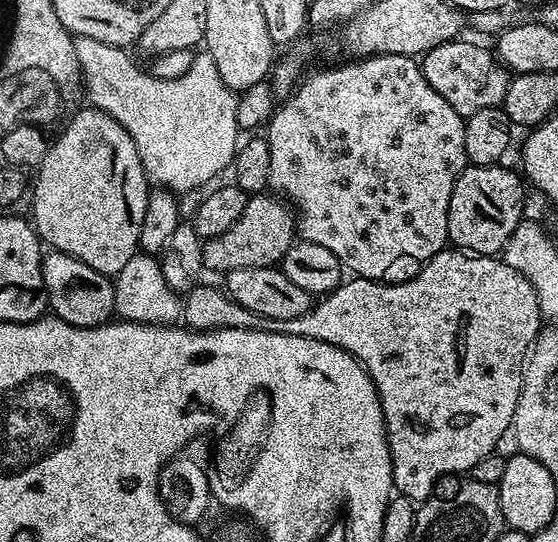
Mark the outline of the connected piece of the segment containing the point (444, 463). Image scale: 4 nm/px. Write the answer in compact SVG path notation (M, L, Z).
M445 249L432 256L421 267L424 268L413 279L408 279L405 283L388 283L389 281L373 281L359 277L349 278L333 291L325 294L305 315L298 317L294 321L274 321L273 319L262 317L258 313L250 313L250 309L235 303L232 296L225 293L221 288L220 292L216 287L197 285L183 296L182 319L193 331L250 329L252 327L256 331L277 331L287 335L310 337L311 339L326 341L330 345L346 349L346 353L353 355L368 370L368 375L376 386L376 392L380 398L380 404L384 413L384 424L388 430L388 444L392 454L393 488L408 499L423 501L432 494L432 490L436 487L439 479L443 479L446 475L471 472L472 467L478 465L478 461L482 461L482 457L493 454L499 448L496 446L499 445L500 438L509 434L512 418L514 417L514 409L518 405L518 397L522 393L522 385L524 384L524 361L528 358L528 353L531 351L537 335L540 334L542 316L540 314L540 306L538 305L538 297L534 293L530 281L526 281L526 277L522 277L522 273L510 269L510 265L506 265L503 258L491 255L474 255L459 249Z

